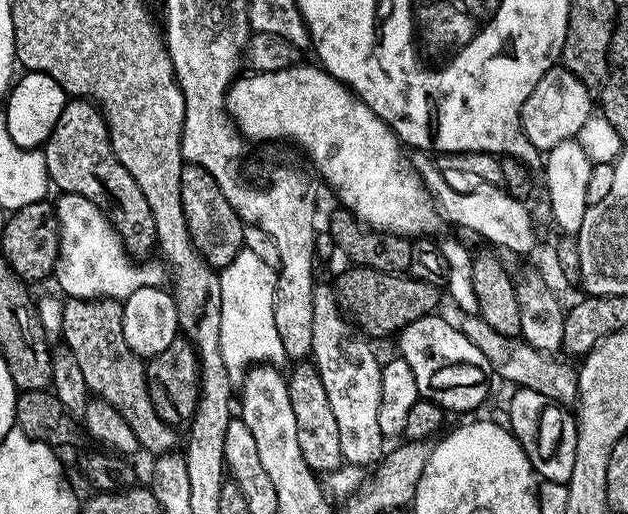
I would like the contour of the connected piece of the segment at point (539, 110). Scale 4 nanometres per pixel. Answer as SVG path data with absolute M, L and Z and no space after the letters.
M561 64L552 66L541 80L529 92L525 104L519 113L519 123L529 140L540 152L551 150L557 144L572 141L581 132L581 128L593 117L593 94L588 86L573 72L569 72Z

